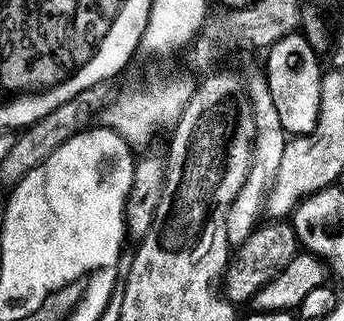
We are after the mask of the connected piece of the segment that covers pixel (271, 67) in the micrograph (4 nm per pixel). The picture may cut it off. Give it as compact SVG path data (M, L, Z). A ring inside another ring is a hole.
M302 34L287 36L266 53L265 75L273 103L281 118L281 126L288 137L305 136L319 124L322 110L322 84L325 68L319 65L320 53Z

